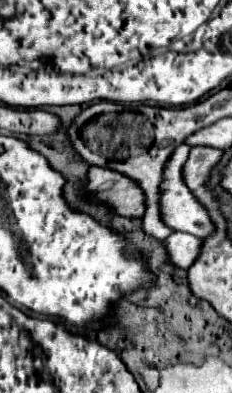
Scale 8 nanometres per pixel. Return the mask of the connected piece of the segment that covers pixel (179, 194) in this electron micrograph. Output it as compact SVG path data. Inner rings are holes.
M182 143L174 149L166 163L166 181L162 181L162 219L176 231L192 233L196 237L208 237L214 233L214 223L206 207L186 187L182 167L190 153L190 145Z

